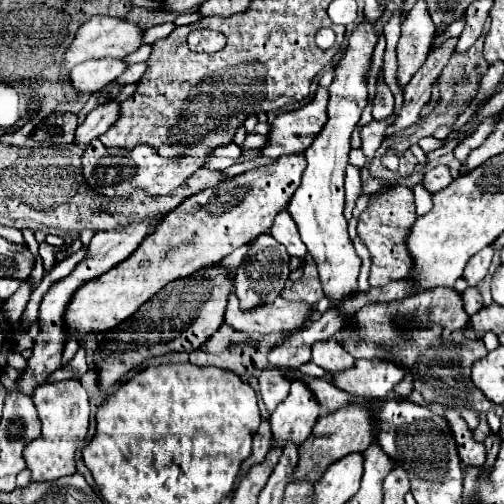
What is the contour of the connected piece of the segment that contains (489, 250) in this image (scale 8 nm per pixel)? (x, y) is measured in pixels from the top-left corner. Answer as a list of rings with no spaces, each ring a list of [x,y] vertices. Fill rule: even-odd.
[[[486,247],[486,249],[478,251],[478,255],[470,257],[470,261],[468,261],[466,269],[464,269],[464,275],[462,275],[462,279],[470,287],[478,285],[486,277],[488,267],[490,267],[490,261],[492,261],[492,255],[494,255],[494,247]]]

